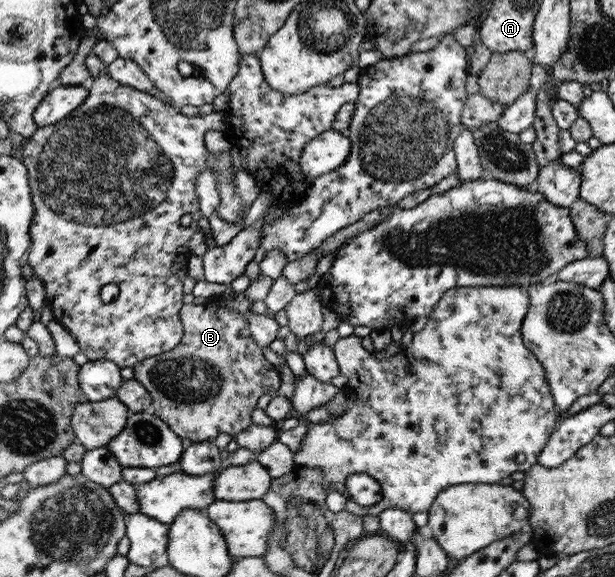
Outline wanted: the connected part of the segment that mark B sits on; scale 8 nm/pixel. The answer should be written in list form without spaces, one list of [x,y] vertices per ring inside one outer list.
[[[190,299],[180,310],[184,325],[184,337],[176,348],[168,352],[145,358],[135,364],[133,378],[142,383],[152,397],[154,413],[167,422],[181,438],[189,438],[192,443],[215,440],[222,433],[234,436],[251,424],[252,413],[257,407],[257,399],[269,389],[278,389],[281,383],[279,369],[271,365],[253,338],[243,337],[241,331],[248,327],[243,314],[233,315],[232,309],[219,305],[215,313],[211,305],[194,305]]]

